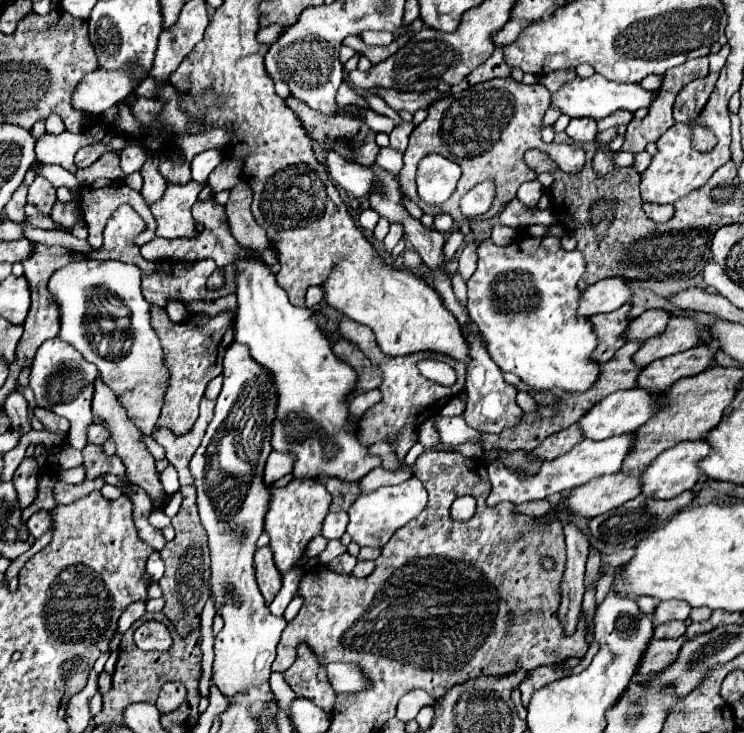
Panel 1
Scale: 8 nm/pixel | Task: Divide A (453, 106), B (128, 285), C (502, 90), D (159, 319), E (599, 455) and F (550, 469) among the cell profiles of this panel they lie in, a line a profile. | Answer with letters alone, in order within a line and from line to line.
A C
B
D
E F

